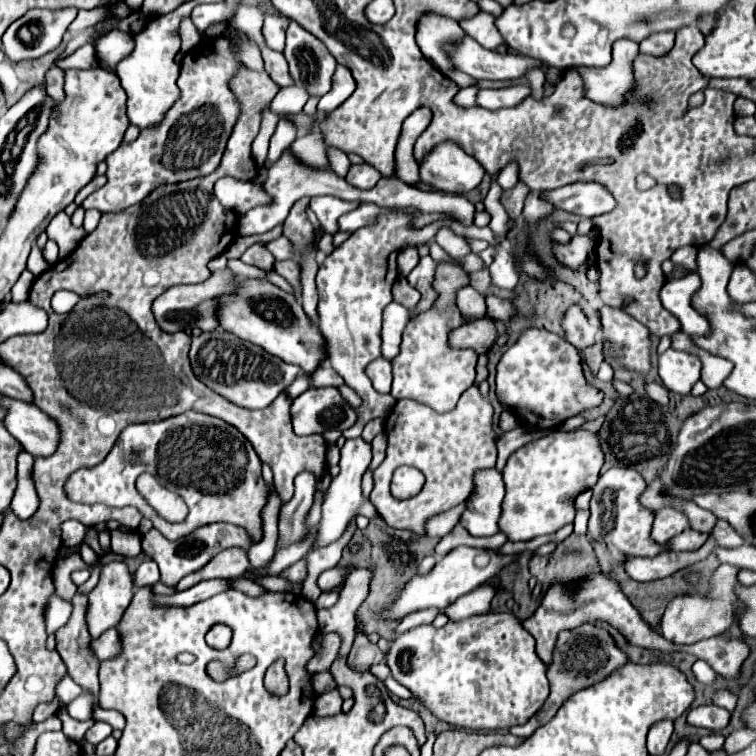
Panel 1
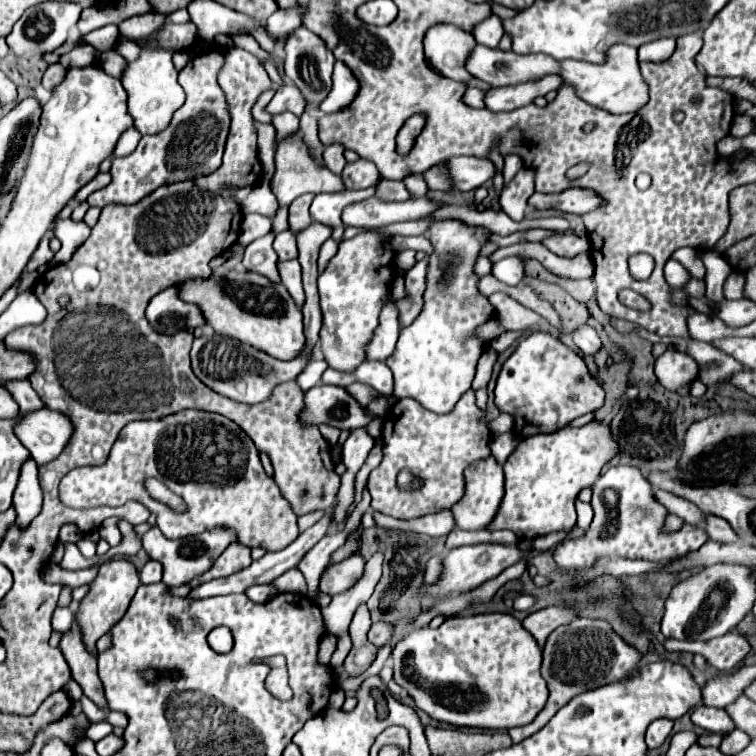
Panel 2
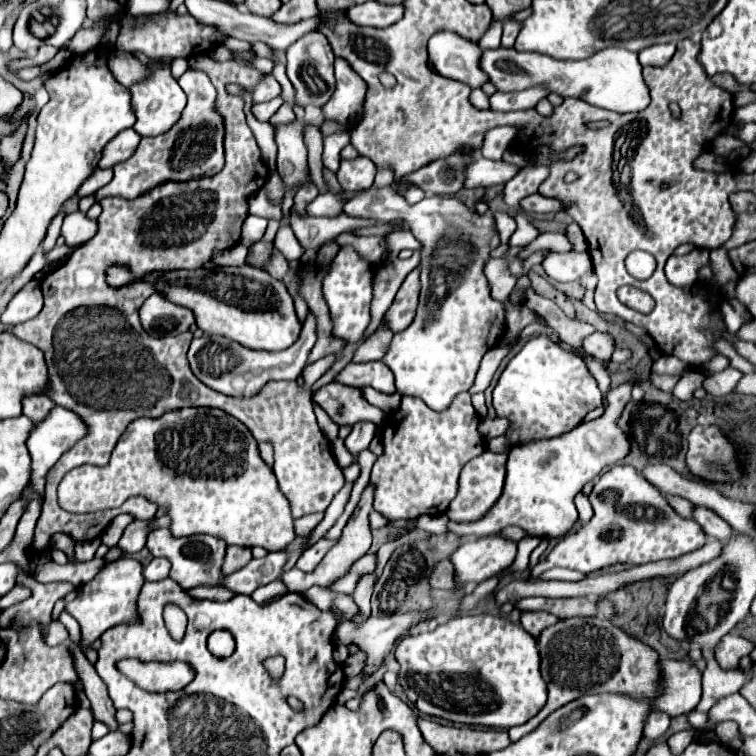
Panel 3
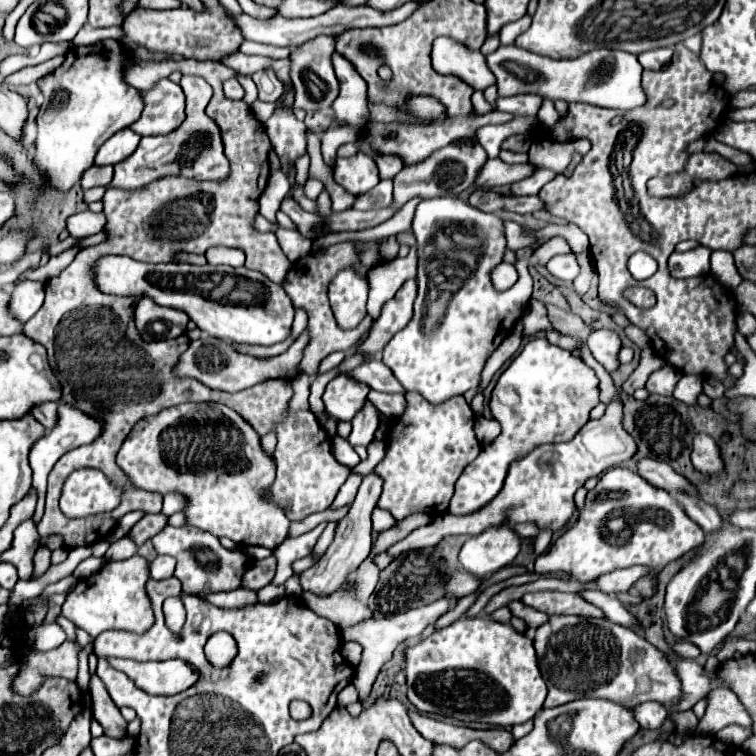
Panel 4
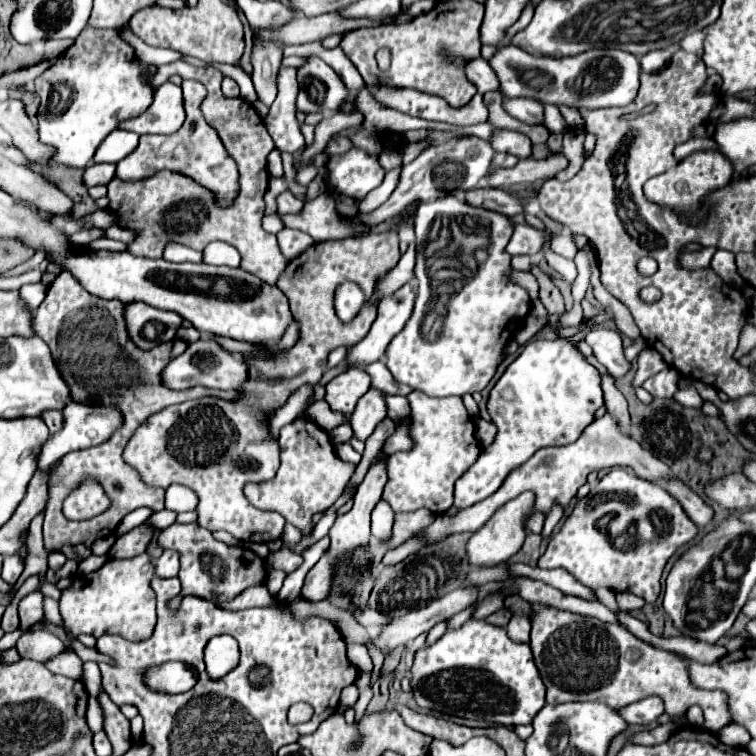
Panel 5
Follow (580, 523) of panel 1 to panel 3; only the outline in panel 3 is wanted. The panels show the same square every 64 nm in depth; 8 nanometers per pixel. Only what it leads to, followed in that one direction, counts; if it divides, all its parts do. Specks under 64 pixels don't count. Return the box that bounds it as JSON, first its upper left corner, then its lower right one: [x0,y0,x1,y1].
[574,492,593,524]

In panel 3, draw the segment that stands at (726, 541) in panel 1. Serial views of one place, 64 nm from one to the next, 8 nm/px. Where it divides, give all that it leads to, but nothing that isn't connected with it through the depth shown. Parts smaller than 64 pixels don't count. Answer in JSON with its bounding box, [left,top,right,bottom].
[692,506,732,542]

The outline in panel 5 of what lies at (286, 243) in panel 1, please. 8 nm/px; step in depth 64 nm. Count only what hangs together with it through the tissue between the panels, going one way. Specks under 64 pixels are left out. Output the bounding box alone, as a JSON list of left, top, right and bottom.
[276,228,314,260]

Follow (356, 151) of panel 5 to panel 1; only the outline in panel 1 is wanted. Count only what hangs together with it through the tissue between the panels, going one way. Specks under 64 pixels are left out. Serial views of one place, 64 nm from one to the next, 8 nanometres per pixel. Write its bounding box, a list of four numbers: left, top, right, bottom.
[346,164,382,190]

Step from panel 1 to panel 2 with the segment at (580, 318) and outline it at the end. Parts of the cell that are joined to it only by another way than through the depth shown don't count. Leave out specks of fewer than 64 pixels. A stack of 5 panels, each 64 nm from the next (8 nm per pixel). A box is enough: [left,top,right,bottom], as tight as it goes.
[574,324,602,354]

